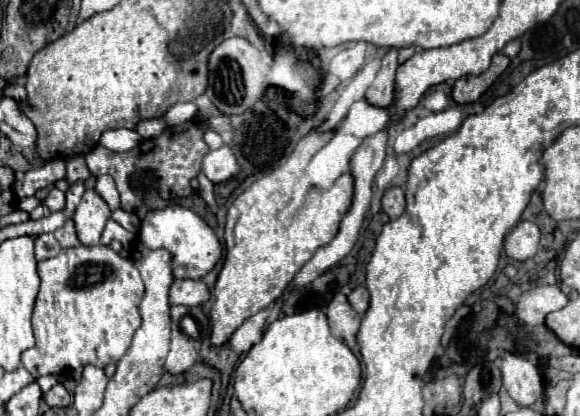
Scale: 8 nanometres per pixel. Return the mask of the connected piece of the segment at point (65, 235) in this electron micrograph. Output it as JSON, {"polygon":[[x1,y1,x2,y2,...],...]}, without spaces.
{"polygon":[[71,219,63,227,59,227,53,235,55,235,55,239,59,241,61,247,77,247,79,245,79,239,75,235,75,227,73,227]]}

